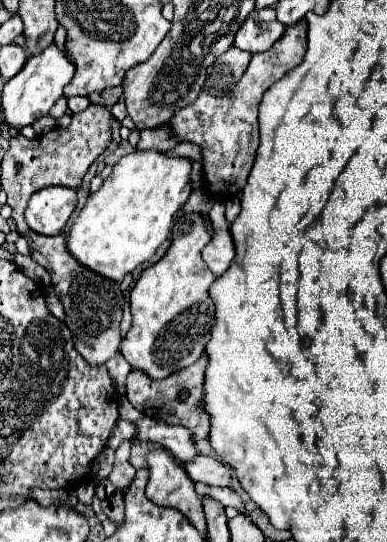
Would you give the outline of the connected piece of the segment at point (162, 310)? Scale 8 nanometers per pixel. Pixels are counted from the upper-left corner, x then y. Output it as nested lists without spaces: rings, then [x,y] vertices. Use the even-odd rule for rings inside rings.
[[[183,214],[175,220],[171,234],[173,240],[165,256],[145,268],[131,290],[133,324],[127,338],[121,342],[121,354],[131,368],[143,370],[155,380],[191,366],[203,354],[215,324],[215,304],[209,296],[209,286],[217,276],[201,258],[203,246],[211,242],[203,214]]]

